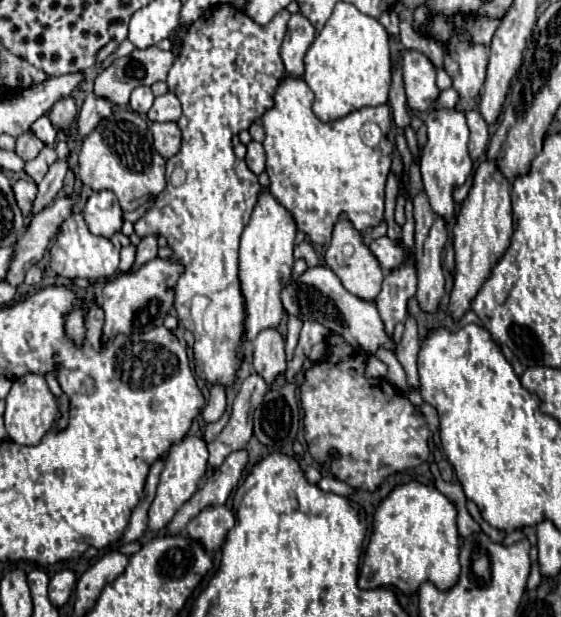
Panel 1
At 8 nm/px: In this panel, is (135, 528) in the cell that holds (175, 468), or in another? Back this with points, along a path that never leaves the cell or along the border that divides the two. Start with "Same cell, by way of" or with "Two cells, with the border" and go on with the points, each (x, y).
Two cells, with the border (147, 532), (148, 510), (156, 497), (159, 477), (165, 468), (167, 454)

